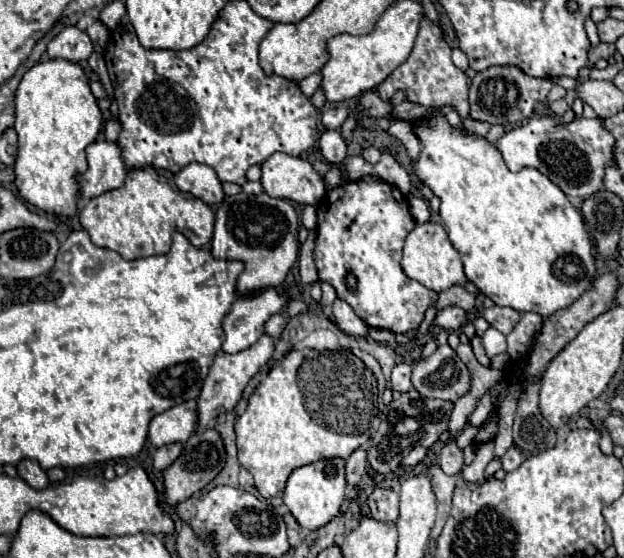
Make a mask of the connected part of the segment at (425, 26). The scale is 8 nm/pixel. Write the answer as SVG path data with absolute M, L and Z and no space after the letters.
M422 17L420 21L420 31L418 31L418 41L414 45L412 55L404 65L394 69L380 85L378 85L378 95L384 101L390 101L396 91L404 91L408 99L414 103L426 105L426 107L444 107L452 105L460 117L468 117L470 105L468 105L468 77L464 71L460 71L452 59L450 59L450 45L442 37L442 29L430 21L428 17Z

